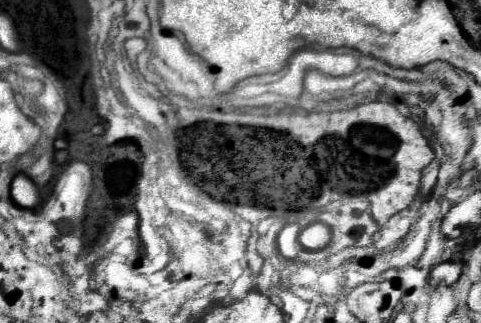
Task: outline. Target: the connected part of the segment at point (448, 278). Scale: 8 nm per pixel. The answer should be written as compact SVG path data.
M443 262L439 266L435 266L431 270L431 284L439 284L439 282L445 282L447 286L451 286L453 282L457 282L459 278L459 272L461 272L461 264L455 264L455 262Z

